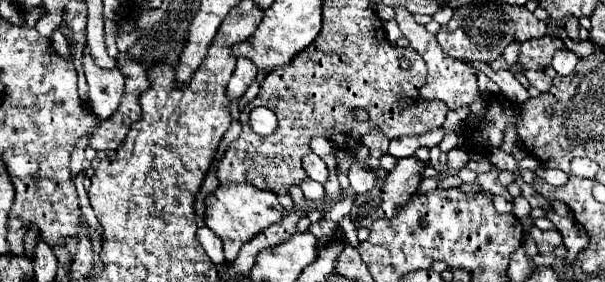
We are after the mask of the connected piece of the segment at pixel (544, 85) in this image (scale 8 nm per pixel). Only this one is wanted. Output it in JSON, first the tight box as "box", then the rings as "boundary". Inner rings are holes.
{"box":[525,71,551,91],"boundary":[[[527,71],[525,75],[527,75],[529,83],[533,87],[537,87],[539,91],[549,91],[551,89],[551,77],[545,71]]]}

